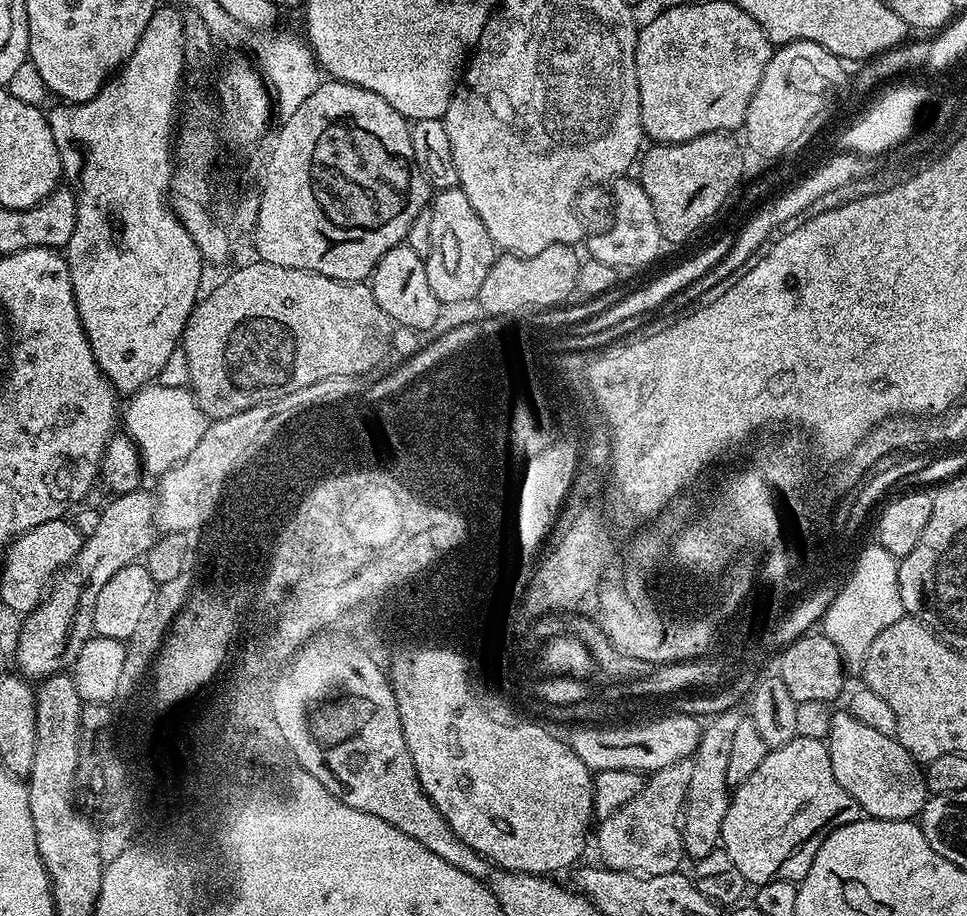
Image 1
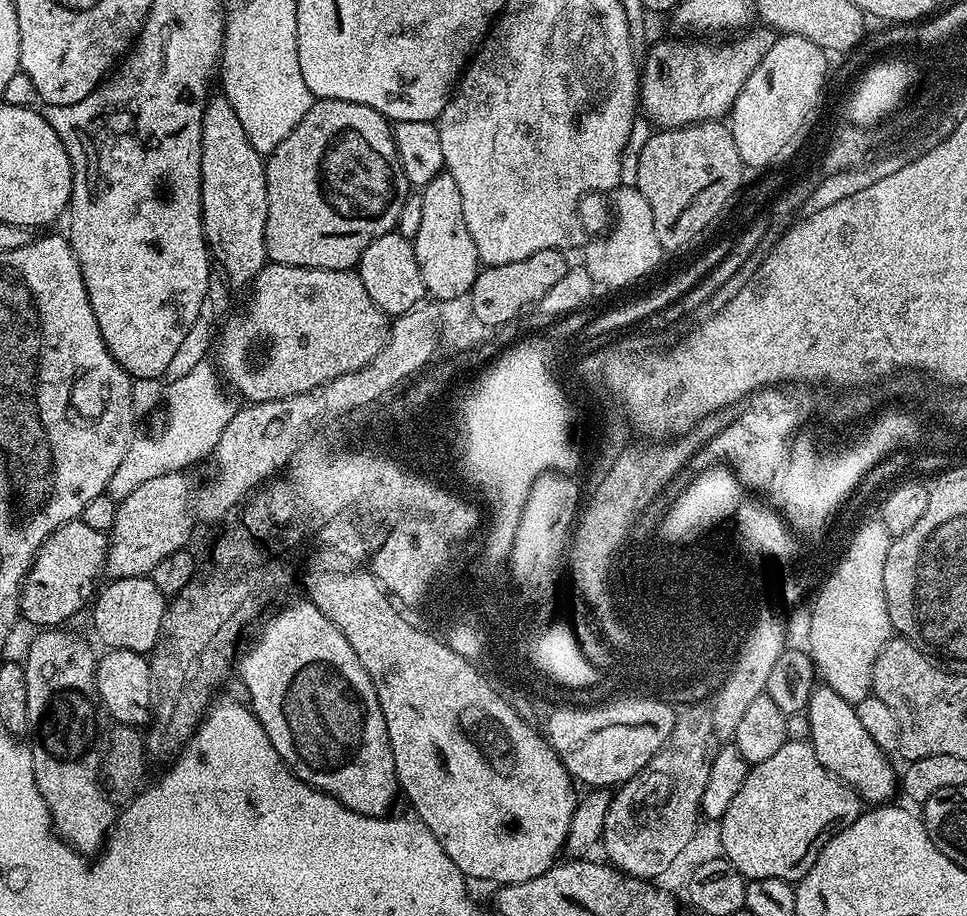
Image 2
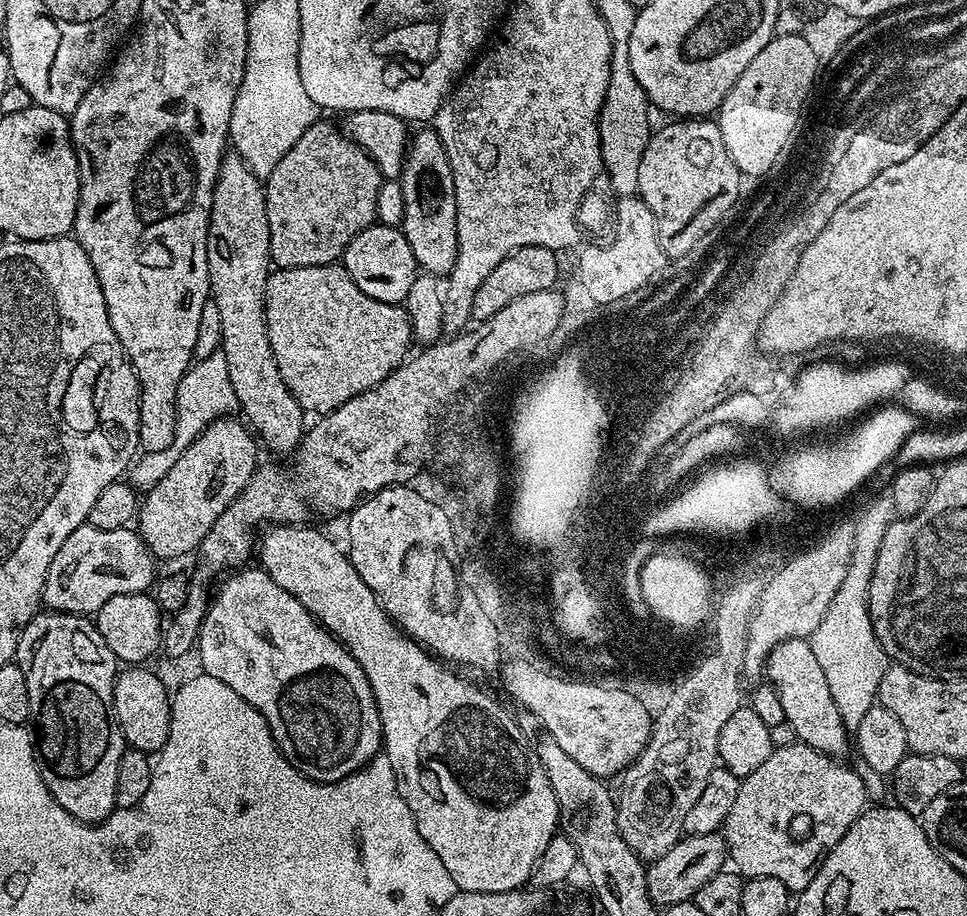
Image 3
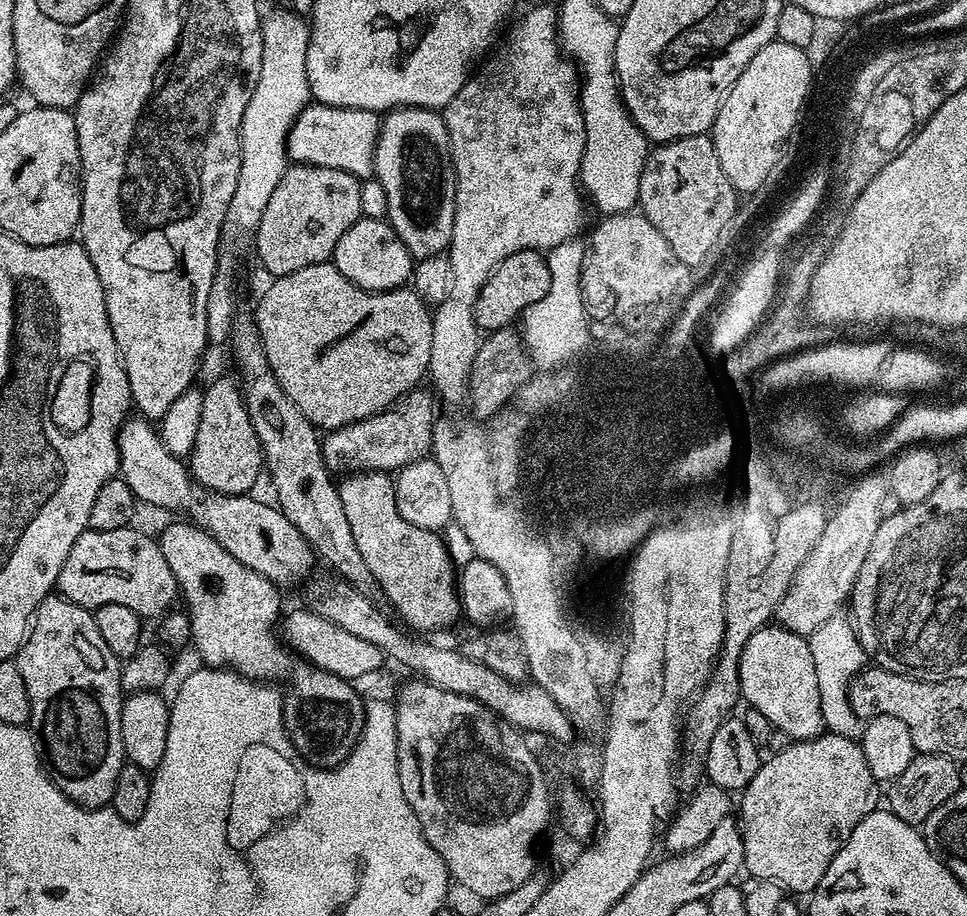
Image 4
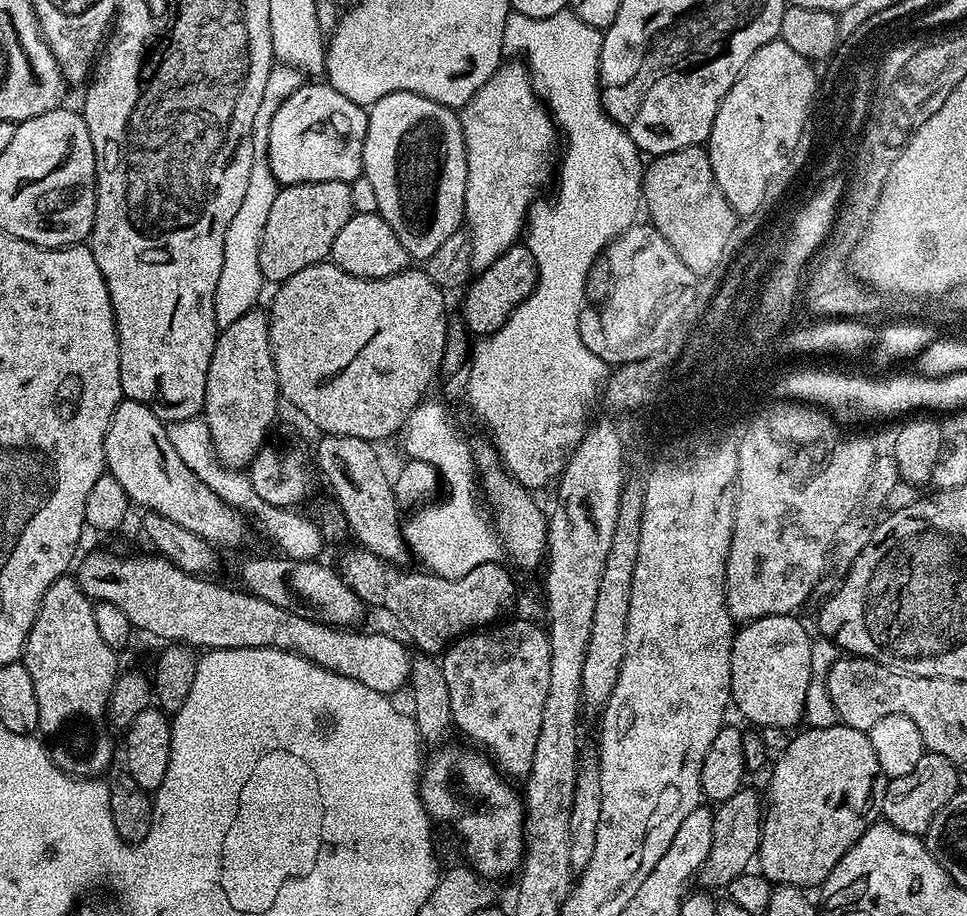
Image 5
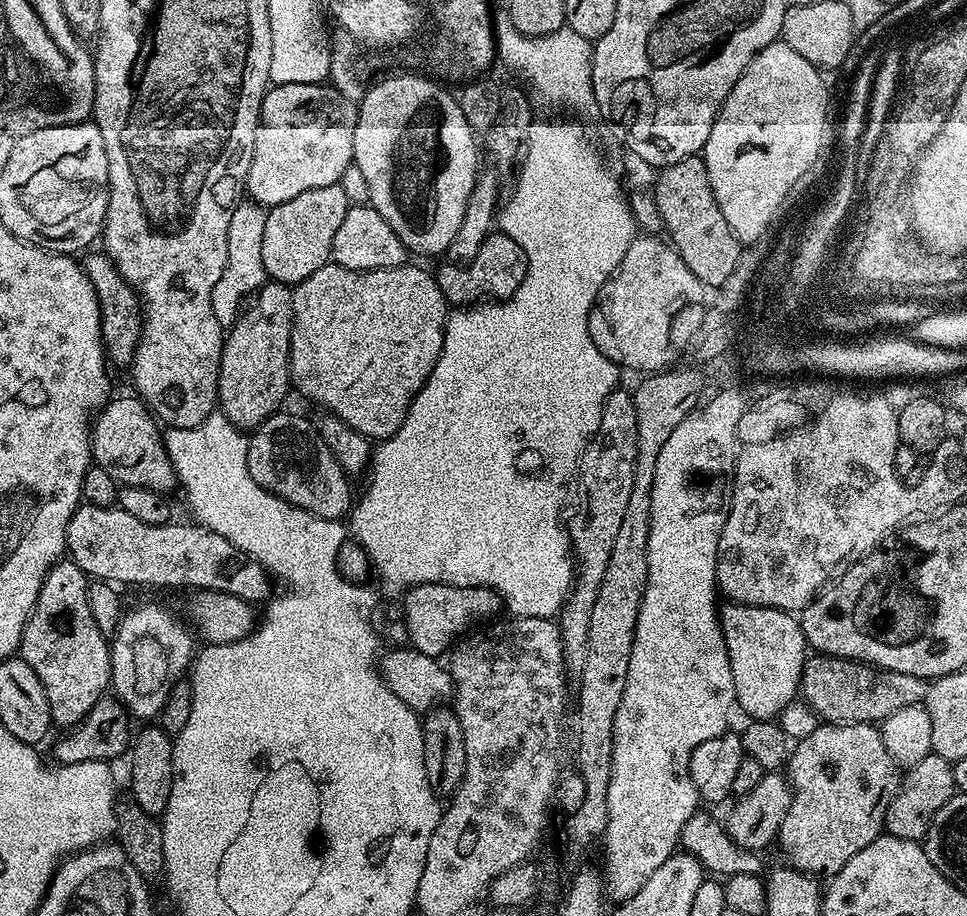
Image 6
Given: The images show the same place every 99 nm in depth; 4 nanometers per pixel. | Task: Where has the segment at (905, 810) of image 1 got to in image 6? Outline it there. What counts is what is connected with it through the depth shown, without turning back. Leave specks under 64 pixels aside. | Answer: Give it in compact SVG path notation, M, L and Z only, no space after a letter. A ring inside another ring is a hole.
M735 602L725 605L720 608L720 629L734 674L736 704L753 721L775 721L780 711L797 699L800 691L802 670L810 648L800 621L793 613L777 608L752 608Z

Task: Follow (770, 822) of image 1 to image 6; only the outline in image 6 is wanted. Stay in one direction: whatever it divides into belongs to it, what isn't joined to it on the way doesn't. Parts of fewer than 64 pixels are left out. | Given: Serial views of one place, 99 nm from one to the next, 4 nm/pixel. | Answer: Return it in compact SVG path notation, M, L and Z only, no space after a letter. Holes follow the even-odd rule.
M824 722L814 730L814 734L802 738L791 749L786 761L786 779L792 785L792 801L790 810L786 810L786 816L782 818L778 837L778 845L788 859L785 861L809 876L831 878L846 866L846 862L850 862L854 854L858 854L858 850L870 846L870 842L884 832L886 810L898 783L898 766L886 754L886 746L882 746L880 729L876 724Z

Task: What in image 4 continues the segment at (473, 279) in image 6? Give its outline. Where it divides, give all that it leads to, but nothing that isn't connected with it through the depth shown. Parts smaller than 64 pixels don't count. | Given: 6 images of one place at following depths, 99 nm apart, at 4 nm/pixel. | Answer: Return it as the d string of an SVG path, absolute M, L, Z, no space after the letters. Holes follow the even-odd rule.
M535 248L518 250L510 254L510 258L502 258L490 278L486 278L478 294L478 302L474 302L474 322L484 334L515 325L523 317L525 310L534 306L534 302L546 298L546 290L550 290L547 255Z

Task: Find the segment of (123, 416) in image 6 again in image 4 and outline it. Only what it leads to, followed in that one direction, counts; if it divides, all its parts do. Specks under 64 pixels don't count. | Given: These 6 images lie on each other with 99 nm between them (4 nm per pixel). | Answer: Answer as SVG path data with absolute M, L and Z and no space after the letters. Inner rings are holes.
M129 418L120 428L119 475L130 486L141 505L153 504L168 512L181 512L203 532L208 532L242 566L258 570L277 586L303 581L313 571L314 553L306 538L298 534L298 526L282 514L275 503L255 500L255 495L227 496L203 488L192 479L189 465L164 445L157 425L143 418Z

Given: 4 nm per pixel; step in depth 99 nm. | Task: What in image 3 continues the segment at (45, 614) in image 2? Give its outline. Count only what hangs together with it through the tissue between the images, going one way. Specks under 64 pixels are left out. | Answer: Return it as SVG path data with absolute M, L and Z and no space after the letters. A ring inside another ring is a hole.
M88 523L83 524L78 526L78 530L74 530L74 534L70 534L70 538L66 538L66 542L62 542L62 550L58 550L58 554L54 554L54 562L50 562L50 570L44 579L43 607L53 612L69 612L75 616L91 617L102 606L102 602L110 602L114 594L148 592L153 587L154 577L157 575L155 566L157 567L154 557L141 540L139 531L131 527L98 530Z

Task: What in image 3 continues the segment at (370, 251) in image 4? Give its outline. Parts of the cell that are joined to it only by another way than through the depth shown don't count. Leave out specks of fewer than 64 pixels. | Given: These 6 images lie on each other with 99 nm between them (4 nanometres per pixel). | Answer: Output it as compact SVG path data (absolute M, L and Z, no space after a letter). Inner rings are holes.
M379 222L362 230L352 239L350 246L346 246L342 263L350 278L354 278L354 286L358 286L362 294L387 304L403 305L418 274L414 250L410 250L410 242L406 242L403 231Z

